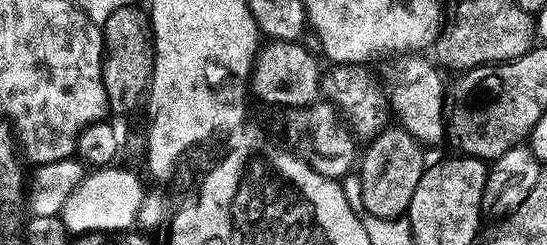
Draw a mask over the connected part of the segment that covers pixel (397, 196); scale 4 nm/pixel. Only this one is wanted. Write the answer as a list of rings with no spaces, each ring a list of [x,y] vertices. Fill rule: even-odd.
[[[388,128],[371,143],[368,155],[363,155],[362,170],[364,166],[364,208],[367,213],[387,218],[400,220],[407,215],[410,200],[414,200],[414,192],[422,180],[426,163],[424,163],[425,147],[421,146],[411,134],[403,129]]]

